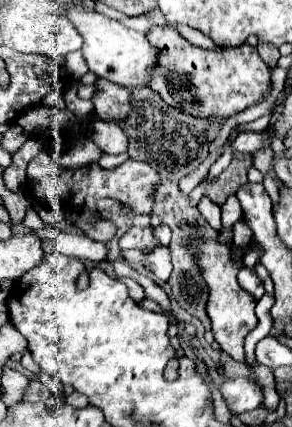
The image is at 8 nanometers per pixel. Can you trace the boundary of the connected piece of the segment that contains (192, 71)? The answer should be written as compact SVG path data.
M154 27L146 35L152 43L166 43L166 65L158 65L150 81L150 87L160 97L184 113L198 115L202 119L228 119L252 105L256 105L264 91L268 91L270 67L260 59L256 47L240 45L234 49L220 47L220 51L208 51L190 45L176 29Z

